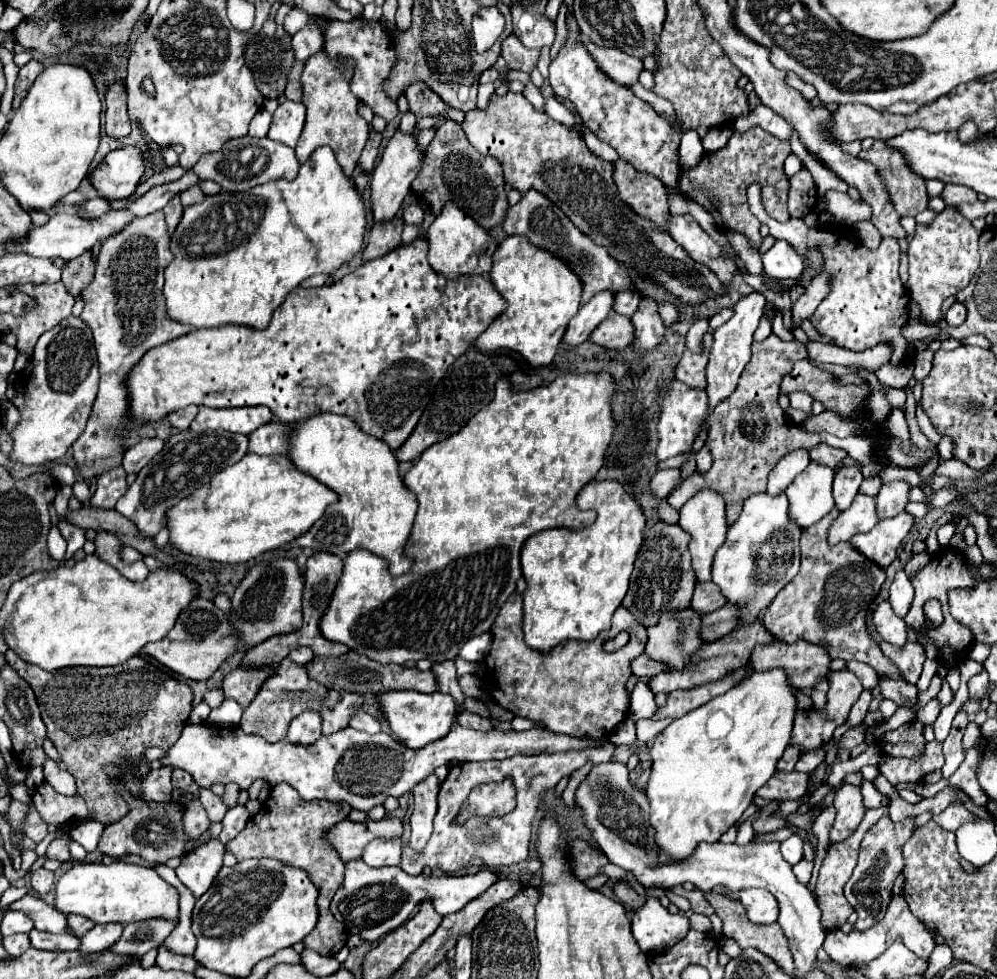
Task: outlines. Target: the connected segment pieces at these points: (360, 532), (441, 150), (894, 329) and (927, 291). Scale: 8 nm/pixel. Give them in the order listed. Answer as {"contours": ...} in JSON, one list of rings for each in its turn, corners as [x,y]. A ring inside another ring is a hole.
{"contours":[[[[327,411],[293,423],[289,443],[289,459],[293,461],[295,469],[309,473],[333,489],[339,495],[339,501],[329,505],[323,517],[305,535],[277,548],[276,552],[297,546],[345,557],[353,549],[369,549],[371,553],[389,559],[391,575],[407,573],[411,561],[403,555],[403,547],[411,533],[417,499],[401,483],[391,449],[381,439],[363,433],[347,415]]],[[[443,121],[443,125],[437,129],[431,145],[425,149],[423,165],[419,175],[411,183],[411,191],[423,203],[427,203],[433,215],[439,215],[441,207],[453,201],[459,209],[471,215],[485,231],[491,231],[493,227],[497,227],[505,219],[509,209],[501,163],[495,161],[493,157],[481,155],[467,141],[461,125],[453,121]]],[[[753,183],[747,189],[747,201],[761,224],[769,228],[769,234],[775,239],[787,241],[801,257],[805,267],[809,265],[805,259],[805,251],[819,249],[823,257],[823,267],[819,271],[809,273],[839,273],[831,277],[829,295],[819,303],[817,311],[811,317],[813,327],[831,337],[839,347],[849,351],[863,351],[875,347],[877,343],[893,343],[891,363],[897,365],[907,361],[907,341],[901,335],[901,327],[907,323],[907,303],[909,293],[899,279],[899,243],[893,237],[885,237],[877,249],[867,249],[859,243],[853,229],[849,225],[829,225],[829,227],[807,227],[803,219],[789,219],[787,223],[779,223],[767,215],[761,203],[761,185]]],[[[955,207],[943,209],[929,227],[917,227],[913,241],[909,243],[909,279],[907,289],[911,299],[921,307],[921,313],[927,321],[941,319],[941,303],[965,289],[979,267],[979,251],[977,251],[979,231],[973,229],[971,221],[961,217]]]]}

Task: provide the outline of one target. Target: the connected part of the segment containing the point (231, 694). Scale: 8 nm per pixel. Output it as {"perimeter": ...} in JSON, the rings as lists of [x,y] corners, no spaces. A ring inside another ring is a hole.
{"perimeter":[[[273,665],[263,669],[249,669],[249,667],[233,669],[231,673],[227,673],[223,681],[225,697],[235,699],[241,707],[247,707],[255,699],[259,685],[263,685],[263,681],[267,679],[267,675],[271,675],[271,671],[273,671]]]}

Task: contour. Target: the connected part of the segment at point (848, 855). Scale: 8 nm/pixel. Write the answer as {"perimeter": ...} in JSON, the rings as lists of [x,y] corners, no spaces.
{"perimeter":[[[879,807],[879,809],[869,809],[863,817],[863,821],[859,823],[859,827],[845,839],[845,841],[839,841],[839,843],[831,843],[829,845],[829,851],[821,863],[821,869],[819,869],[819,875],[817,875],[817,883],[813,885],[813,895],[817,897],[817,903],[819,903],[819,909],[821,909],[821,923],[823,923],[823,929],[825,931],[833,931],[833,929],[839,929],[847,919],[849,915],[855,911],[849,901],[845,899],[843,895],[843,887],[845,883],[851,879],[851,873],[855,869],[855,863],[857,863],[857,857],[859,857],[859,843],[865,835],[865,831],[871,827],[871,823],[877,823],[877,819],[881,815],[885,815],[889,811],[889,807]]]}

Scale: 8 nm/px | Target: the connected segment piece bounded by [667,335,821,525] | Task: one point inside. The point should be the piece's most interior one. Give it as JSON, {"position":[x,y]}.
{"position":[748,433]}

